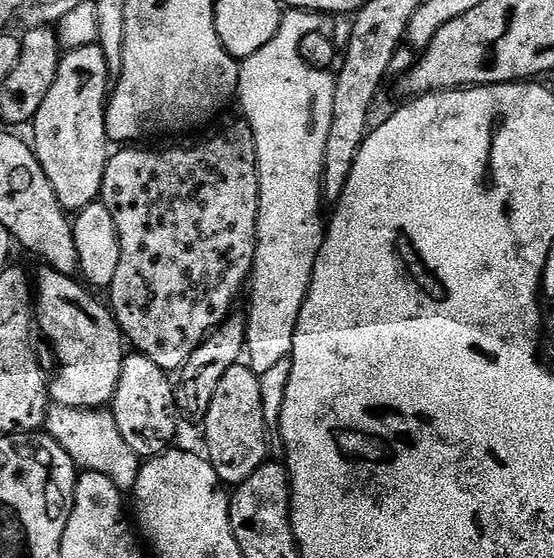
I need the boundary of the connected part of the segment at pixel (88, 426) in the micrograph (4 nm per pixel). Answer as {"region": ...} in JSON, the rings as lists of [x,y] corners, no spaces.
{"region":[[[52,404],[44,418],[43,429],[64,449],[81,471],[93,470],[114,480],[121,492],[130,492],[136,487],[142,460],[137,454],[130,452],[126,440],[122,440],[122,432],[118,432],[118,424],[114,424],[111,409],[83,410]]]}

